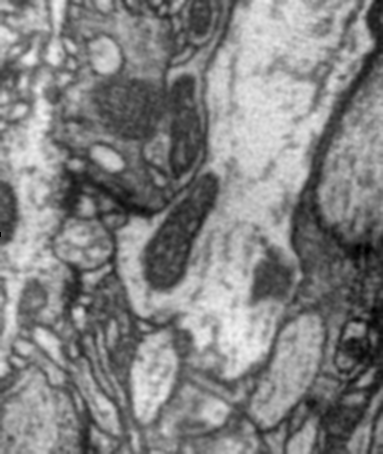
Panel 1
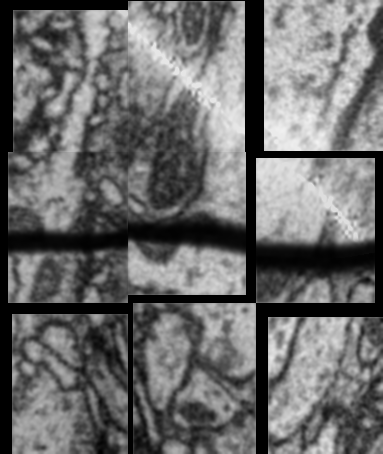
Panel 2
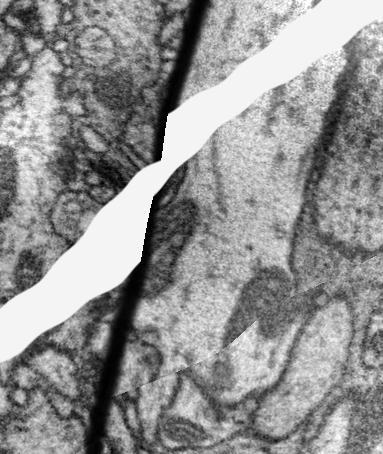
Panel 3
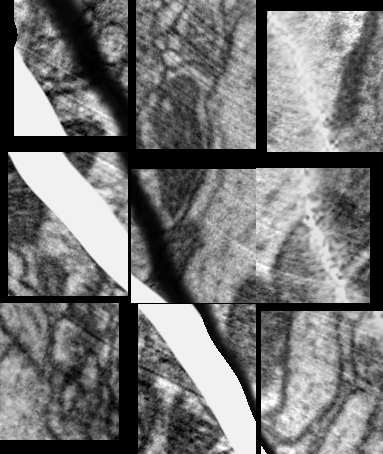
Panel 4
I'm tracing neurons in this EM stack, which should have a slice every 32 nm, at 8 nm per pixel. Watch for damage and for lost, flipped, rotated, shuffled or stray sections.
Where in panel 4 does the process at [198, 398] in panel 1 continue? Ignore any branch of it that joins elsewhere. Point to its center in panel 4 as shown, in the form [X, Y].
[188, 445]

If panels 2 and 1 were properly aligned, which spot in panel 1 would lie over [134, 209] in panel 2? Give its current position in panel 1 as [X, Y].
[155, 181]

